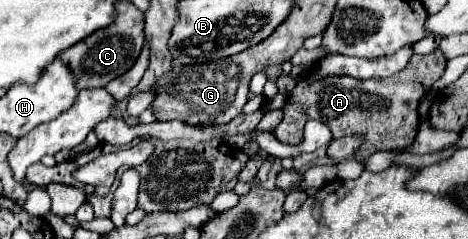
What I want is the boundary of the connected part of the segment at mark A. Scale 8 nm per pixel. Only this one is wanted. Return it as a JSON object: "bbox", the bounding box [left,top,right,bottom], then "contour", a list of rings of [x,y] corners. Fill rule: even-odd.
{"bbox":[275,49,447,161],"contour":[[[435,49],[431,55],[425,57],[413,55],[409,65],[401,73],[387,79],[359,81],[353,77],[331,77],[327,81],[315,81],[315,83],[299,81],[291,97],[287,99],[287,105],[283,109],[285,117],[277,125],[275,137],[283,143],[297,145],[303,139],[305,121],[319,119],[331,129],[335,139],[363,133],[365,143],[357,153],[357,159],[361,161],[365,161],[369,155],[377,151],[409,147],[419,127],[419,115],[417,115],[419,101],[431,89],[431,85],[443,75],[445,67],[447,67],[445,55],[441,53],[441,49]]]}

